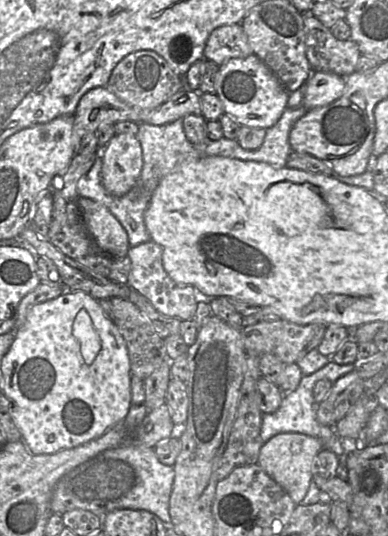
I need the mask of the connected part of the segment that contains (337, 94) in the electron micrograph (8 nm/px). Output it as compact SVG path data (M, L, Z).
M312 72L305 82L303 106L306 110L323 107L339 99L345 90L345 77L334 73Z

